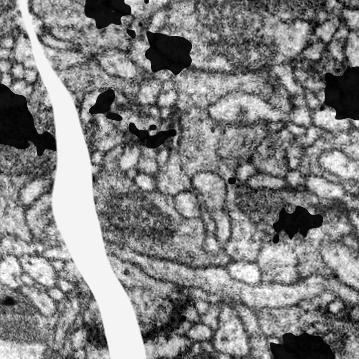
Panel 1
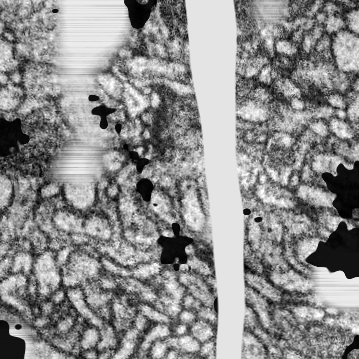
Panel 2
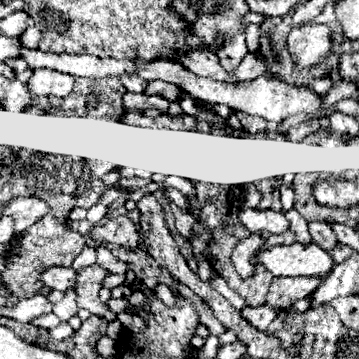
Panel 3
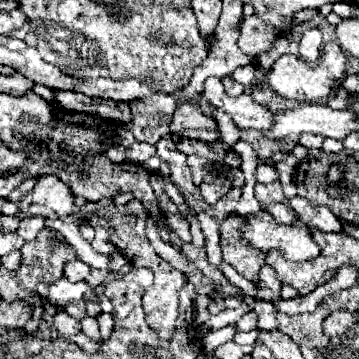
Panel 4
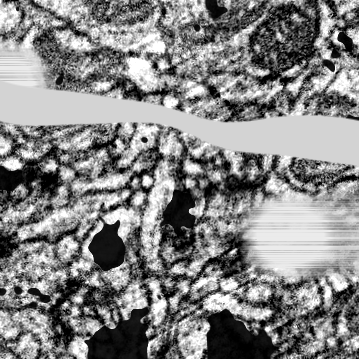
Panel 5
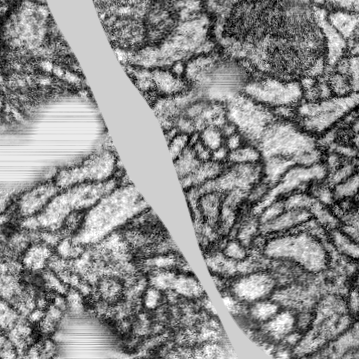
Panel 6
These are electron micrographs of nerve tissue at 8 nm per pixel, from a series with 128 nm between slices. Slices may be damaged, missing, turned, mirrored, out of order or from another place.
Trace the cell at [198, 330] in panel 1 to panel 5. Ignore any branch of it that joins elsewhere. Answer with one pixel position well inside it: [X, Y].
[92, 326]

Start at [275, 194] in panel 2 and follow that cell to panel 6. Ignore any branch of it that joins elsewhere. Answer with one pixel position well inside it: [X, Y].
[34, 258]

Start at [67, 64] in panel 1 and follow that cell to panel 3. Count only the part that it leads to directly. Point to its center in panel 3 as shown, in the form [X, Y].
[1, 47]

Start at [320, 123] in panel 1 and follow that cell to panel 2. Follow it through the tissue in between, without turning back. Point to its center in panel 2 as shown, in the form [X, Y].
[339, 128]

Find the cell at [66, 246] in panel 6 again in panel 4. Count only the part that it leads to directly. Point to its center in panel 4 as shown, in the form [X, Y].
[270, 288]

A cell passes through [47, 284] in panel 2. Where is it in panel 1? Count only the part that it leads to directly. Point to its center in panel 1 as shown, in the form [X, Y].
[38, 267]

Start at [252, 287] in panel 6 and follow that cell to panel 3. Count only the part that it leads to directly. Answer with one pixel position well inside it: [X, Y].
[60, 279]

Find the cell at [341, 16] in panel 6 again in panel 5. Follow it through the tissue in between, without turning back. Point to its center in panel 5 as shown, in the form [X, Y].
[349, 1]

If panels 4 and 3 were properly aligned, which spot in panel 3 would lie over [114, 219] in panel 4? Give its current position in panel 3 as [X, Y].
[114, 229]

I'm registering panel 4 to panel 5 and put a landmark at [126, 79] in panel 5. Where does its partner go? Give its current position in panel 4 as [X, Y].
[234, 93]

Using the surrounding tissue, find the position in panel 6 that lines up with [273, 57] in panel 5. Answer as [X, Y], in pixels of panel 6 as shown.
[292, 62]

